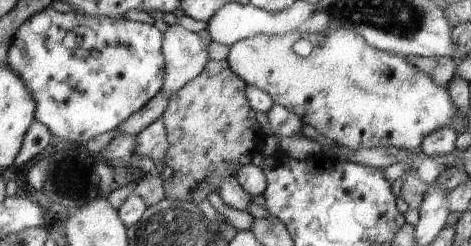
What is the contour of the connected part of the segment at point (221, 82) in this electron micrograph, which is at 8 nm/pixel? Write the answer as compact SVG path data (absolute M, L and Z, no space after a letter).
M209 60L198 76L168 99L169 103L161 117L170 141L165 166L172 169L172 176L162 182L165 198L198 204L203 199L208 199L211 192L218 191L222 179L234 177L240 165L251 163L252 156L260 152L267 135L255 118L256 111L244 92L246 87L247 84L229 67L226 60Z

